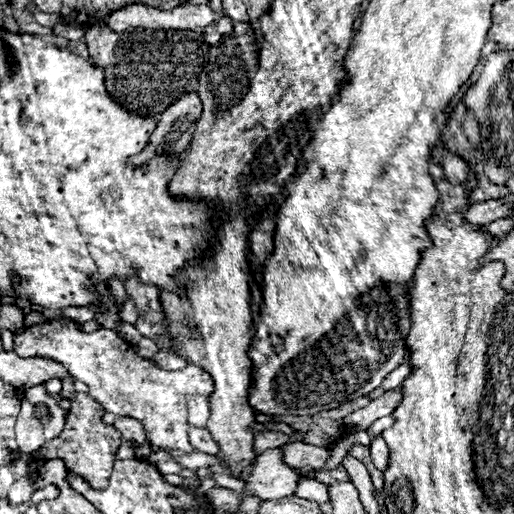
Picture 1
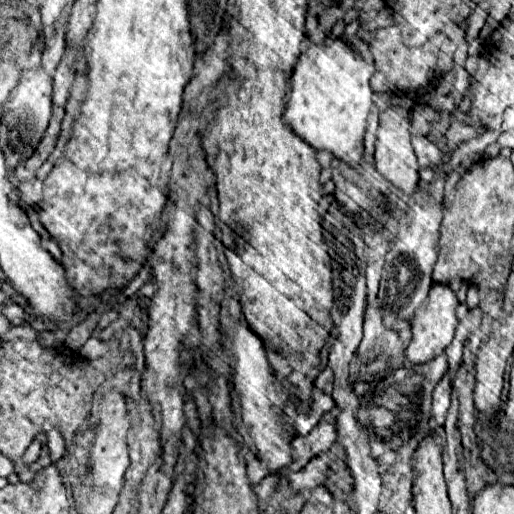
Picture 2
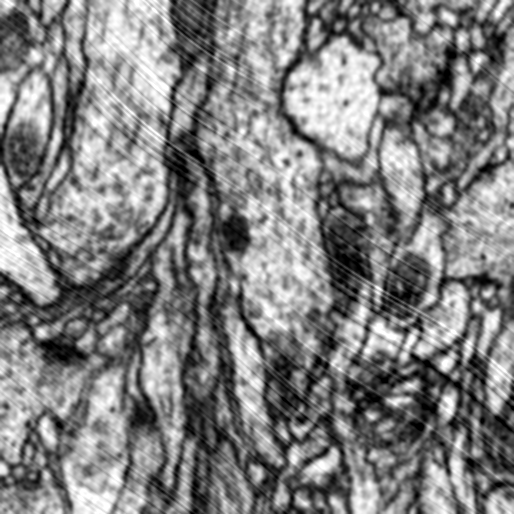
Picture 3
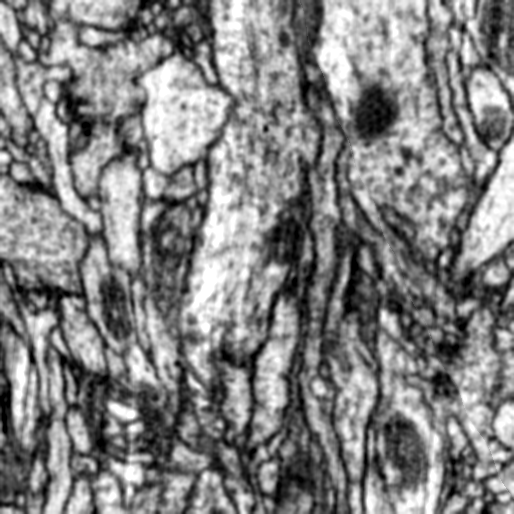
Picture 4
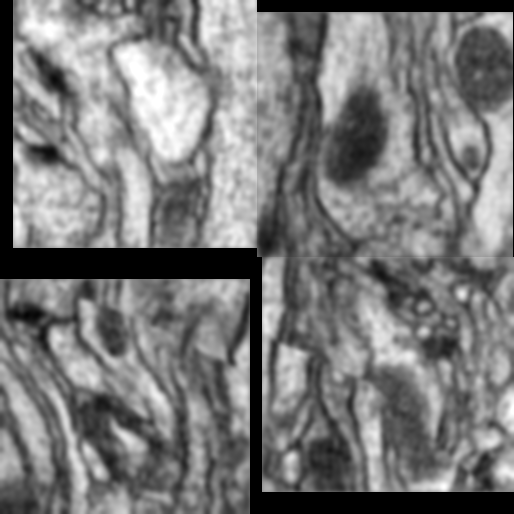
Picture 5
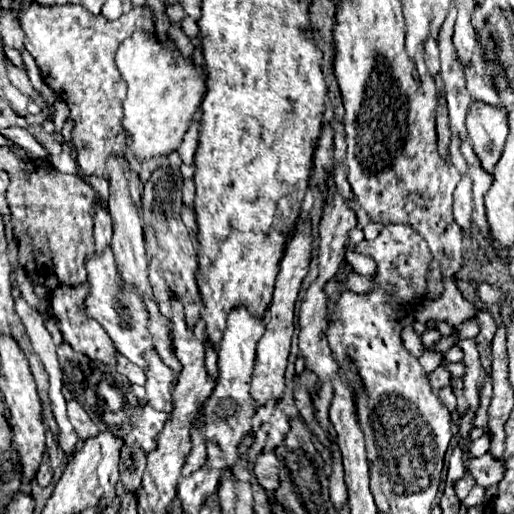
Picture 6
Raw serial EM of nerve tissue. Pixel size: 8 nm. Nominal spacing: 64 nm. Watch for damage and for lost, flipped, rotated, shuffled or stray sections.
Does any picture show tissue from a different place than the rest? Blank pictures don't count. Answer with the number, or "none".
1

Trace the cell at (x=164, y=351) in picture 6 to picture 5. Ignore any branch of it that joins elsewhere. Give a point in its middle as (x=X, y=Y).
(x=146, y=343)

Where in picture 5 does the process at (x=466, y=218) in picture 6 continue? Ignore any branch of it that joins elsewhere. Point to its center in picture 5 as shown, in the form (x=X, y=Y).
(x=448, y=207)

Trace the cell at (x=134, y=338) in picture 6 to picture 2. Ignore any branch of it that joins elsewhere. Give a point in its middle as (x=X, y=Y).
(x=405, y=280)

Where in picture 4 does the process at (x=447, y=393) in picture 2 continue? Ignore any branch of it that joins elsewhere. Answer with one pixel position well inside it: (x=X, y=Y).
(x=75, y=421)

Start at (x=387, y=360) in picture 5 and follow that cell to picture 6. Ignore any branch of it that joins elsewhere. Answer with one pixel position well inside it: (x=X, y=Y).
(x=406, y=433)

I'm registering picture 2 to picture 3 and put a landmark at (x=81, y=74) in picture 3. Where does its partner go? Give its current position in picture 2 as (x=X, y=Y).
(x=83, y=78)

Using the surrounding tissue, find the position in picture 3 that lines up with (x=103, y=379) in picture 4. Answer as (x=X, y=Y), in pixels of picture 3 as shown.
(x=418, y=364)

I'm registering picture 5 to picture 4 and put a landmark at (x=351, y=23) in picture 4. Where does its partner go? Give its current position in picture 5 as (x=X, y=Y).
(x=351, y=42)

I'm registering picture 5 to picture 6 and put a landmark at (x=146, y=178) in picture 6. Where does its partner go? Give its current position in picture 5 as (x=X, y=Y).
(x=164, y=183)

